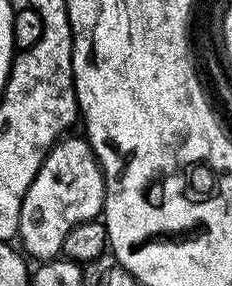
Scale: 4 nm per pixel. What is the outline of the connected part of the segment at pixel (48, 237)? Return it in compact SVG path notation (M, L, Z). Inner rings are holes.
M66 135L53 145L43 166L39 166L39 174L35 174L35 178L23 198L23 206L19 214L19 241L21 240L22 244L20 247L30 257L33 255L34 261L37 262L60 257L63 238L67 238L67 234L71 234L71 230L77 224L98 219L105 206L105 176L101 172L101 163L98 162L97 156L93 153L93 147L84 135L73 135Z

